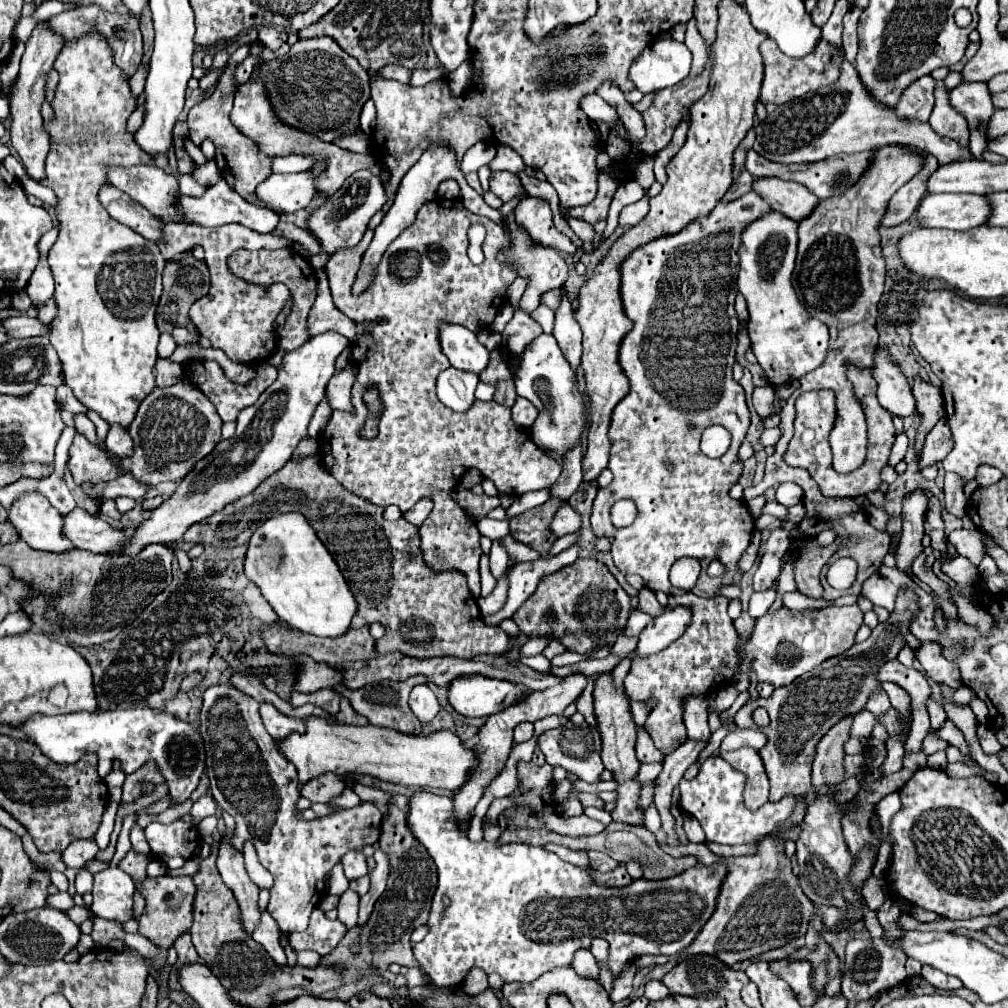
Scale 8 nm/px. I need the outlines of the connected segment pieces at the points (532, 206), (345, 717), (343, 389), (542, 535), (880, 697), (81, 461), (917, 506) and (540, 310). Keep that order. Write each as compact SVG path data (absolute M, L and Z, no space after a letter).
M534 196L524 198L516 208L516 222L522 228L526 228L526 232L542 246L550 246L550 248L556 248L556 250L568 252L568 254L574 254L578 250L570 242L570 238L566 238L564 234L560 234L554 228L552 210L550 210L548 202L542 198L534 198Z
M342 700L342 722L344 724L368 724L366 718L362 718L360 714L356 714L350 706L348 700Z
M346 366L342 372L336 372L330 382L326 384L326 396L328 396L328 404L334 410L352 410L350 404L350 388L356 380L356 370L354 366Z
M548 500L542 506L536 506L524 514L518 514L510 520L510 532L516 536L516 540L524 542L526 546L538 550L544 558L548 556L548 550L552 542L556 540L548 526L562 502L560 500Z
M880 690L878 694L872 694L872 698L870 698L868 706L866 706L866 710L870 710L876 718L880 718L888 708L890 708L890 700L886 698L884 690Z
M82 434L74 436L68 456L68 470L76 484L108 482L118 476L118 468L110 462L110 458L90 444Z
M922 488L912 490L902 504L902 538L896 554L900 570L908 570L912 560L918 554L922 554L926 506L928 506L928 498Z
M538 306L534 312L530 312L530 316L544 328L546 334L552 332L552 326L554 326L554 310L550 310L548 306Z

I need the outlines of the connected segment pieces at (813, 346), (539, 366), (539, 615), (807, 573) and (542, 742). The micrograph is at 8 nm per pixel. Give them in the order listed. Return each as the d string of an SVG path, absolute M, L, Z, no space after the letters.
M770 212L744 230L740 246L740 272L736 284L740 294L746 298L750 312L748 334L752 352L768 382L774 386L802 378L810 370L822 366L830 340L828 326L812 318L796 298L792 286L796 244L798 224L790 218L784 218L780 212Z
M538 336L530 342L530 346L526 346L514 374L514 384L516 394L530 400L540 410L538 420L530 428L530 434L538 446L552 448L562 456L570 446L580 442L586 432L586 400L578 392L576 376L562 356L554 336Z
M578 560L564 570L558 570L550 576L544 576L538 590L516 610L514 622L518 624L520 632L524 632L530 638L536 636L554 636L558 642L562 642L572 652L590 652L600 646L612 646L616 638L622 634L626 620L630 616L630 596L624 592L624 588L616 582L616 578L610 574L610 570L596 560Z
M810 540L810 542L812 542L812 548L802 546L802 550L800 550L802 558L796 562L796 586L806 596L822 598L820 570L830 560L830 556L836 552L836 542L826 548L818 548L814 540Z
M566 722L558 728L552 728L552 730L546 730L540 738L538 738L538 746L540 746L540 752L546 756L546 762L548 764L554 764L554 766L562 766L566 772L572 772L576 774L580 780L584 782L598 782L602 770L604 770L604 764L602 764L602 758L600 758L600 732L592 726L582 726L582 728L572 728L572 722Z

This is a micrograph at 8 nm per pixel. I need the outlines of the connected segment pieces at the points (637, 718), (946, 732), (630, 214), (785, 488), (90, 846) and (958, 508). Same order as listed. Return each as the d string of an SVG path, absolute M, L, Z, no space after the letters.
M650 700L650 702L632 702L630 704L632 706L632 716L634 716L634 722L638 724L638 726L642 726L644 722L646 722L646 718L648 718L648 714L650 714L650 710L654 708L654 700Z
M946 720L946 724L944 724L940 730L936 730L936 734L938 734L942 740L950 742L952 746L956 746L960 752L964 752L964 756L970 756L970 746L968 746L968 742L964 740L964 734L962 734L950 720Z
M644 196L640 202L624 206L620 212L620 226L636 226L648 212L648 198Z
M780 484L776 490L776 500L786 508L802 504L802 488L796 484Z
M78 840L64 850L62 860L66 862L68 868L82 868L88 860L96 856L96 852L98 852L96 840Z
M946 474L946 482L944 482L944 510L948 514L952 514L952 516L964 518L966 504L968 504L968 498L962 492L958 476L956 474Z

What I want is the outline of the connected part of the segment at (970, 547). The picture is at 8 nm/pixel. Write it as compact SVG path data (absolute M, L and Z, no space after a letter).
M960 528L960 530L954 530L948 538L956 546L960 556L968 558L974 566L980 564L980 560L984 558L984 542L982 542L980 530Z

